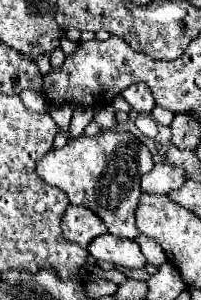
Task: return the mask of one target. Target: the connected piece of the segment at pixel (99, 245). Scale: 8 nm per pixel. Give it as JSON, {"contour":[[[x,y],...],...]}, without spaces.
{"contour":[[[111,233],[95,237],[87,249],[97,261],[111,261],[117,267],[137,269],[137,267],[145,267],[147,263],[137,241],[113,237]]]}

